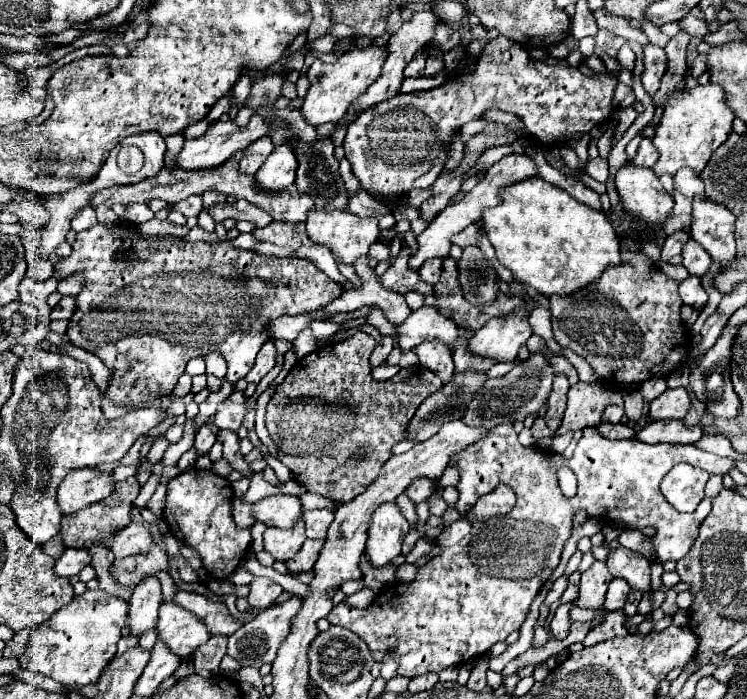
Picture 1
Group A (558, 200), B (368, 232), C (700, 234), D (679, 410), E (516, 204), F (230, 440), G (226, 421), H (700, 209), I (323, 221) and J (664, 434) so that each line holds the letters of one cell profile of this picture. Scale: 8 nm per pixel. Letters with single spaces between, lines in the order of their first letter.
A E
B I
C H
D
F
G
J

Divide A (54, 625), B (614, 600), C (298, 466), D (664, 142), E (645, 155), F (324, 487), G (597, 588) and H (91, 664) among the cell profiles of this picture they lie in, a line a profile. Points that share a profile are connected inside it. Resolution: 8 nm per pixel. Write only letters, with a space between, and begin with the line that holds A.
A H
B
C F
D
E
G

